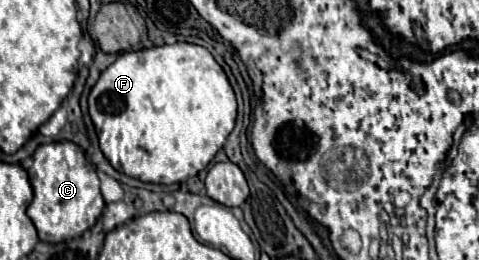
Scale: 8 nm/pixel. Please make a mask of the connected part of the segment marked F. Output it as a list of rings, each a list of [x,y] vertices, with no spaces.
[[[175,43],[143,51],[121,53],[89,93],[89,115],[95,123],[99,145],[107,161],[129,177],[145,183],[183,183],[207,167],[235,127],[237,99],[223,69],[199,45]]]

